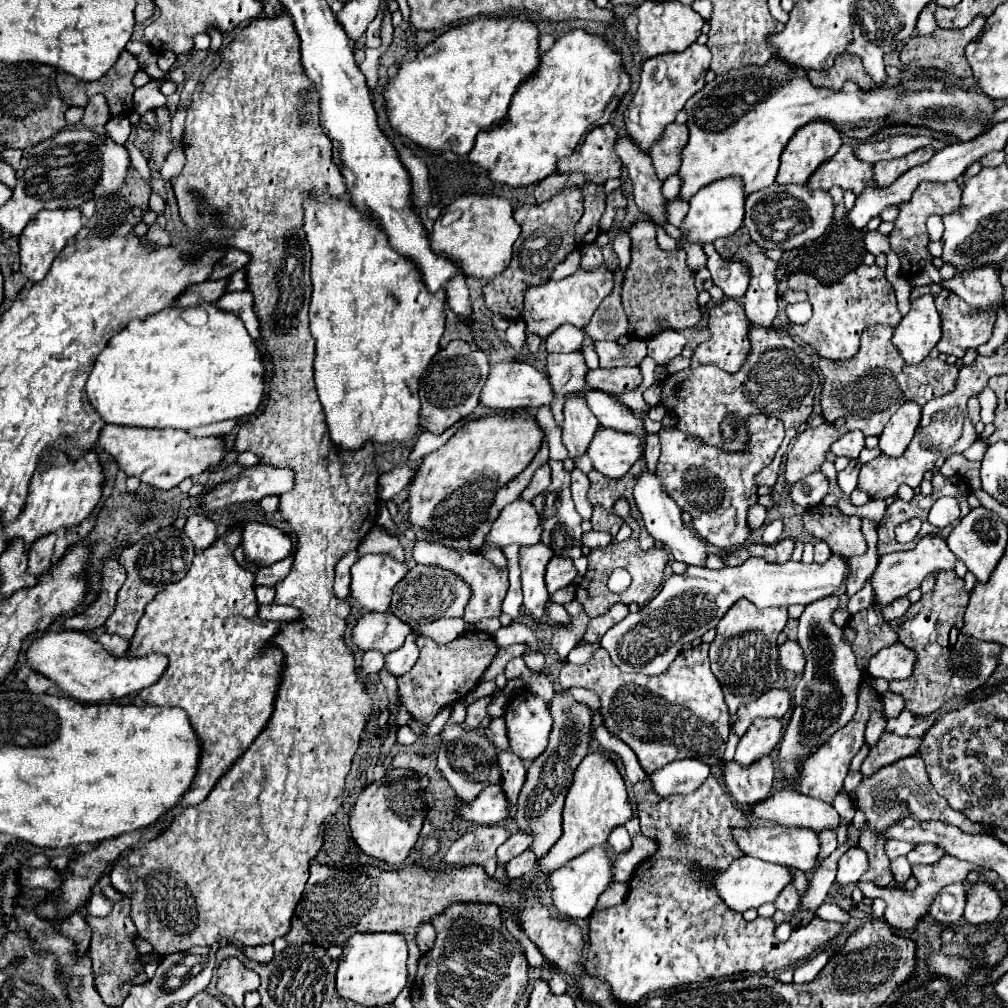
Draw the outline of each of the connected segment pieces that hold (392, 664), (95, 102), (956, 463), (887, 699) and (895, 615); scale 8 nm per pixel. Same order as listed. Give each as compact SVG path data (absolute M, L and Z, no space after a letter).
M413 630L409 636L407 636L407 640L405 640L405 644L403 644L403 648L399 648L399 650L395 650L395 652L389 652L387 656L385 656L385 670L391 674L391 676L395 676L395 678L399 678L399 676L403 676L407 670L411 670L413 668L413 664L417 662L417 658L419 658L419 650L417 650L417 646L415 646L415 638L417 638L419 634Z
M97 94L85 106L85 114L83 114L81 124L85 128L91 128L91 130L101 130L109 122L109 118L111 118L111 114L109 114L107 100L101 94Z
M954 454L942 465L939 473L947 477L964 475L969 469L979 469L980 466L981 461L968 461L962 454Z
M893 692L883 694L883 704L885 704L883 714L885 714L887 720L893 718L893 716L899 716L901 710L903 710L903 698L899 694L893 694Z
M899 598L899 600L895 600L895 602L887 604L887 606L881 606L881 614L883 614L883 618L887 622L893 622L893 620L903 618L905 612L909 610L909 606L911 606L911 602L907 598Z

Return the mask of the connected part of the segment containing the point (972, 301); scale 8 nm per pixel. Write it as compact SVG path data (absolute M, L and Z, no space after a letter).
M985 264L983 268L961 272L951 280L943 280L941 286L953 290L975 310L989 310L999 314L999 308L1005 302L1003 286L999 282L999 268L995 268L995 264Z

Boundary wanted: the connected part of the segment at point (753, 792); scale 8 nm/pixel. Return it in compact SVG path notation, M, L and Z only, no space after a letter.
M765 756L759 762L741 768L735 762L723 766L723 780L731 798L743 806L755 804L771 794L775 768L771 758Z

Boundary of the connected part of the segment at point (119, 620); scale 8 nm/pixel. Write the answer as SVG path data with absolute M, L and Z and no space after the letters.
M173 526L167 528L159 528L157 532L153 532L151 536L127 546L121 550L119 554L119 564L123 564L125 572L127 572L127 580L123 582L119 594L117 594L117 604L113 614L105 620L103 630L105 632L113 632L117 636L123 636L125 640L131 640L137 628L139 618L145 612L145 606L161 592L165 590L167 584L181 580L193 560L193 544L189 538L185 538L179 530L175 530Z

